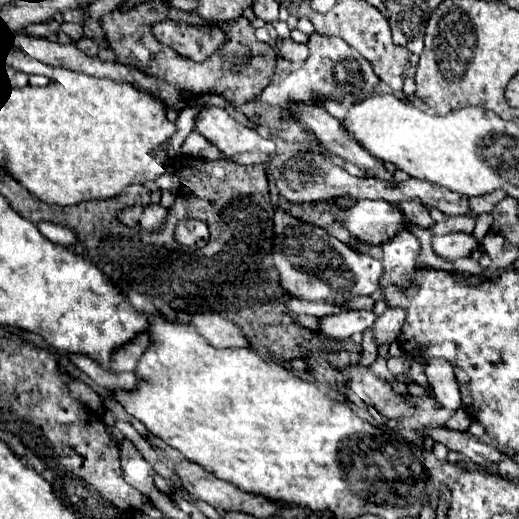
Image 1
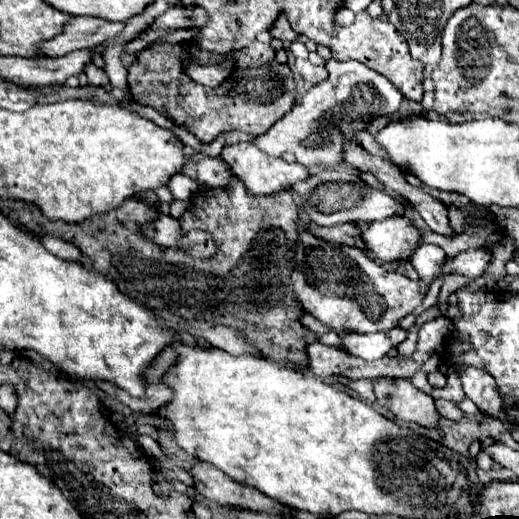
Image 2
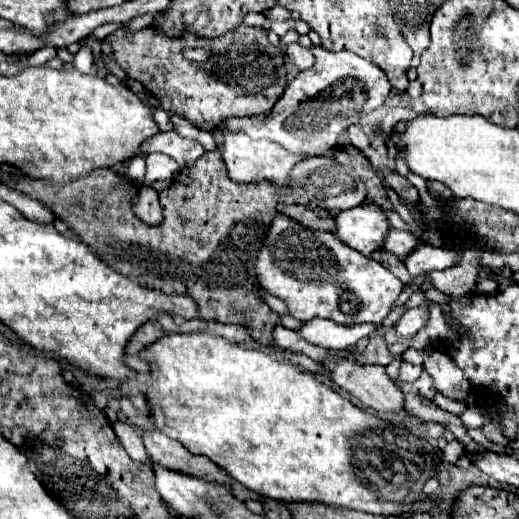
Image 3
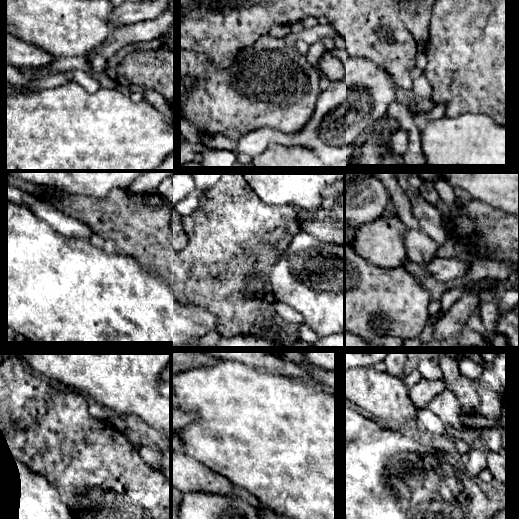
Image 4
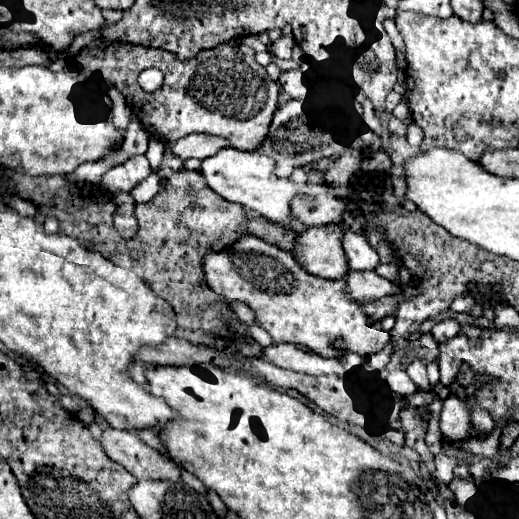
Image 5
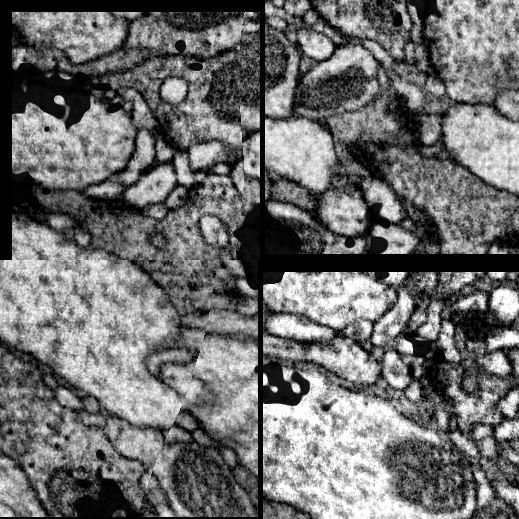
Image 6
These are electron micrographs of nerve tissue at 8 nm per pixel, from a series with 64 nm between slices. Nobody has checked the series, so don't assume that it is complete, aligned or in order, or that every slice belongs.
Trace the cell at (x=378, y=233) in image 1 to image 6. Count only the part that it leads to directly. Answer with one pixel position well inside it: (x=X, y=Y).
(x=345, y=213)

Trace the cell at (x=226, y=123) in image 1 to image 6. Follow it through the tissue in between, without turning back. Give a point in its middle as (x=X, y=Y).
(x=301, y=150)

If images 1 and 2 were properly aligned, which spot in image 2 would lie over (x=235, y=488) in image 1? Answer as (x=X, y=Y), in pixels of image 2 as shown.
(x=263, y=497)

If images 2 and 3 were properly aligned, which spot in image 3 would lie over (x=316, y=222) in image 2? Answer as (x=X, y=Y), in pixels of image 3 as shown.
(x=296, y=207)

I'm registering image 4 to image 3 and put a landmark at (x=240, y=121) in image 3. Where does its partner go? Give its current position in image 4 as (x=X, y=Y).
(x=272, y=131)

